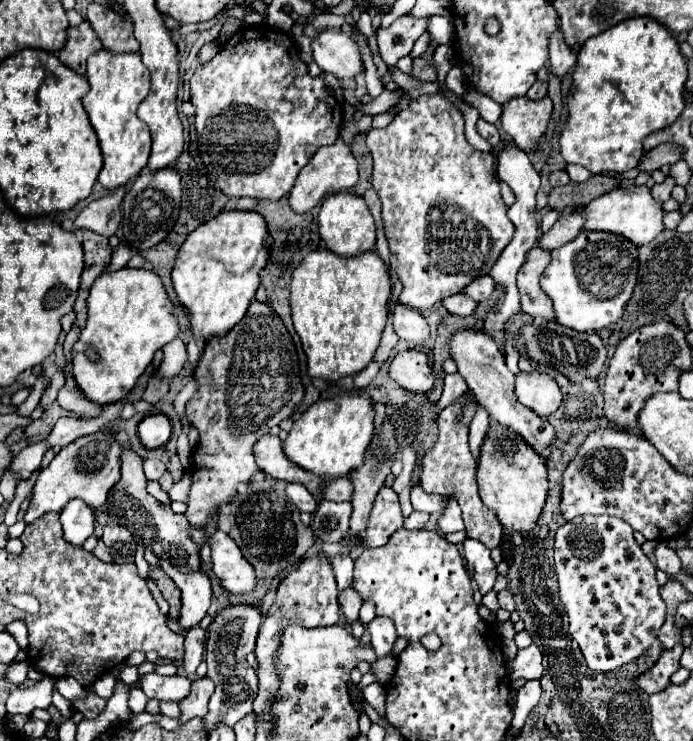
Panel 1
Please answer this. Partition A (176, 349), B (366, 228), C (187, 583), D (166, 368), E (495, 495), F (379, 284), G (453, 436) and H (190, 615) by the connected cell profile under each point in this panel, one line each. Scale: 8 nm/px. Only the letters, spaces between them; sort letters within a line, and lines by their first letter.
A D
B
C H
E
F
G

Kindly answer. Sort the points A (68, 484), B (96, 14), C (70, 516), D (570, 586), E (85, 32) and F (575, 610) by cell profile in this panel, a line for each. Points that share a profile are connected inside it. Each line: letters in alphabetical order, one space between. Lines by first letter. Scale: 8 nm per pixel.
A
B
C
D F
E

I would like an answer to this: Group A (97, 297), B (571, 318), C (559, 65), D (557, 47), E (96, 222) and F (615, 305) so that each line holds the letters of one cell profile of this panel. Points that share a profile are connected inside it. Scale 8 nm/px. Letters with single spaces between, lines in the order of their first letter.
A
B F
C D
E

